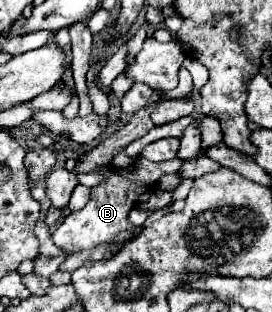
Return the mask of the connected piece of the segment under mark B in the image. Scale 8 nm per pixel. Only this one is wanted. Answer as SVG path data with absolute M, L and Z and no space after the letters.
M137 156L137 160L125 168L115 168L113 164L97 166L93 172L101 174L101 182L91 188L91 198L85 208L71 212L65 216L61 226L53 232L53 242L63 248L67 254L79 252L79 250L89 250L97 246L115 246L117 234L129 230L133 232L133 238L137 236L137 228L129 222L129 212L137 206L139 198L159 182L161 176L173 174L181 170L181 160L165 160L165 162L151 162L147 158Z

